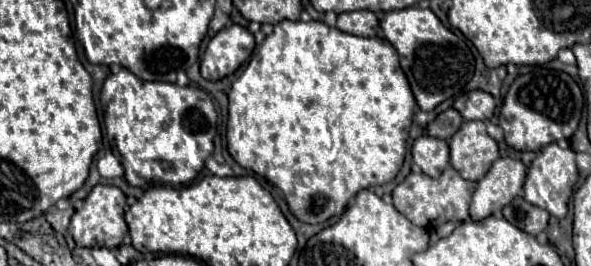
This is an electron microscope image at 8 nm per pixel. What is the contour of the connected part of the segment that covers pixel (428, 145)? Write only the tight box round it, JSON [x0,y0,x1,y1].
[411,135,449,177]

